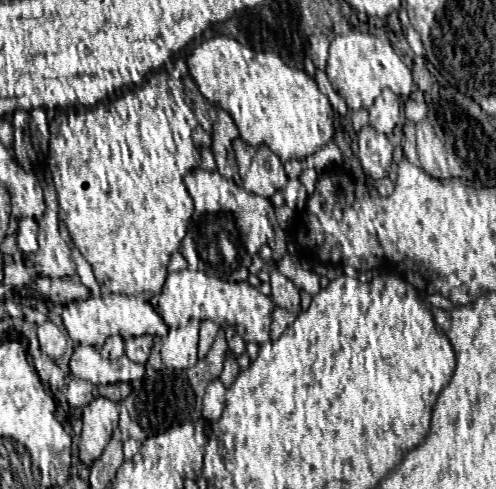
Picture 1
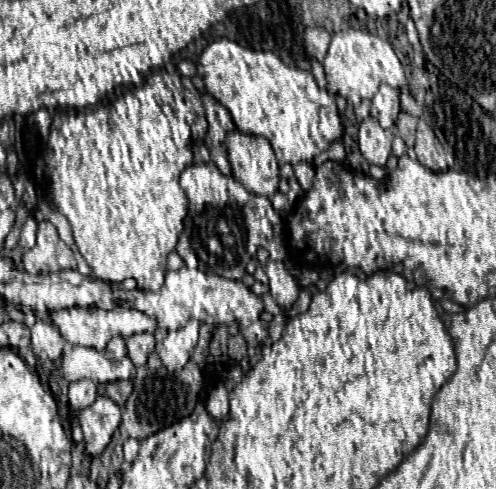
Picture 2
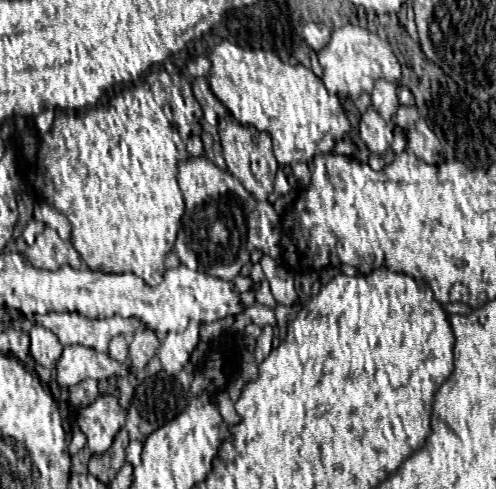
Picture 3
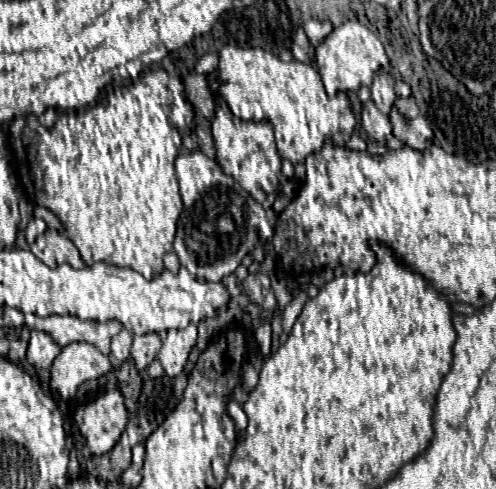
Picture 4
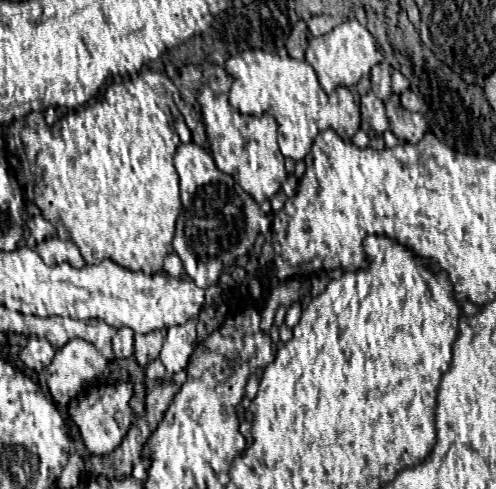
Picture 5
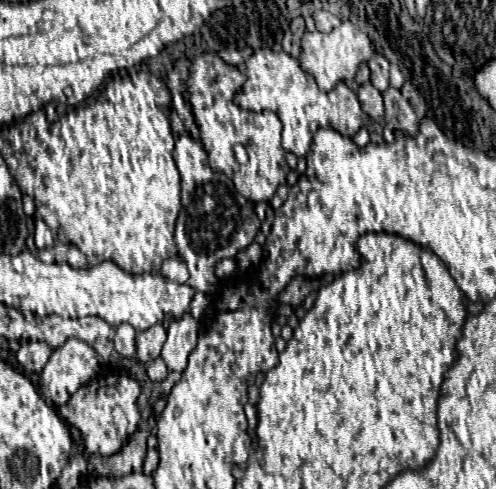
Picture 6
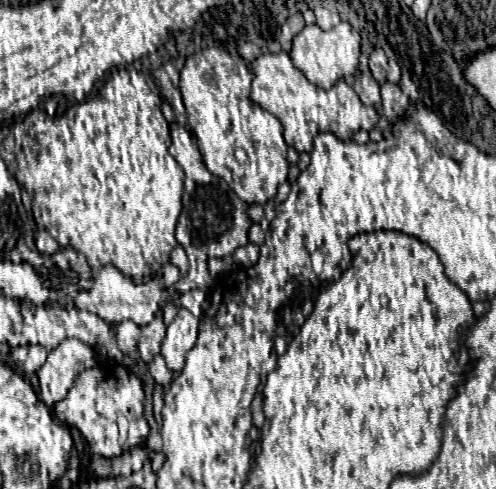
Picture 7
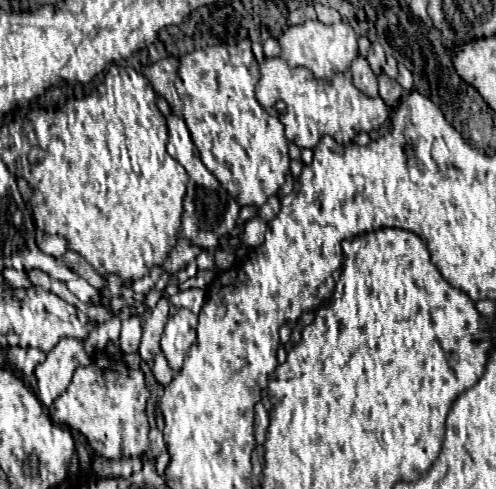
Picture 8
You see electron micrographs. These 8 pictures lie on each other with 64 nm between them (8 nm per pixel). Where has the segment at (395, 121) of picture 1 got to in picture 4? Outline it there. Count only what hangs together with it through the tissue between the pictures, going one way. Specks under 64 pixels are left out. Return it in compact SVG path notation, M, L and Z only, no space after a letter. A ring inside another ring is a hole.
M380 70L380 74L374 78L372 84L372 100L374 104L380 108L380 112L384 112L384 116L390 114L394 102L396 102L396 94L394 94L394 76L386 70Z

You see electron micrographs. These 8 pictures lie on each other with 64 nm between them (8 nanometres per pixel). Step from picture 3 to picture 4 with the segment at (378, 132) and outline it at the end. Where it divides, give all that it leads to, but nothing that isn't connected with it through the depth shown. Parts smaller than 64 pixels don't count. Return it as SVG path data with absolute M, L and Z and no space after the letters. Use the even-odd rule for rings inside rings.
M368 100L362 108L362 130L368 140L378 144L386 144L386 140L392 136L392 124L388 116L384 116L372 100Z

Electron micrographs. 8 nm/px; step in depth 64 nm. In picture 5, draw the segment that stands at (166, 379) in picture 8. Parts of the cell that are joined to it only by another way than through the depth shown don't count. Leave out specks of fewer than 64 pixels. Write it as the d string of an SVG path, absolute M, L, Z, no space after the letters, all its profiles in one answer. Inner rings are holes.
M156 358L156 360L152 360L148 366L146 366L146 376L150 378L150 380L158 380L158 378L162 378L166 374L166 370L164 370L164 364Z

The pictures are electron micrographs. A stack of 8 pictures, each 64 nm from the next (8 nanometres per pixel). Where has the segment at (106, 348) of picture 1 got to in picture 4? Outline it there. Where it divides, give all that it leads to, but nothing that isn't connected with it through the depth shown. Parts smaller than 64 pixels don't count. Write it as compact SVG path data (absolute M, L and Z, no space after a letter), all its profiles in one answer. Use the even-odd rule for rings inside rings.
M122 330L112 338L112 356L118 362L126 362L130 356L130 344L132 344L132 334L128 330Z

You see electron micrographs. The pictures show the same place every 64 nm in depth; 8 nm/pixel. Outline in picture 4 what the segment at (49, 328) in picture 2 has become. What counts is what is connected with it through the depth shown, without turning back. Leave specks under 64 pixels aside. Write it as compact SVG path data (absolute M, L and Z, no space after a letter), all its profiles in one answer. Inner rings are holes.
M32 330L30 342L28 342L28 352L26 358L36 366L36 368L50 368L54 358L60 354L60 346L48 336L48 332L42 330Z

